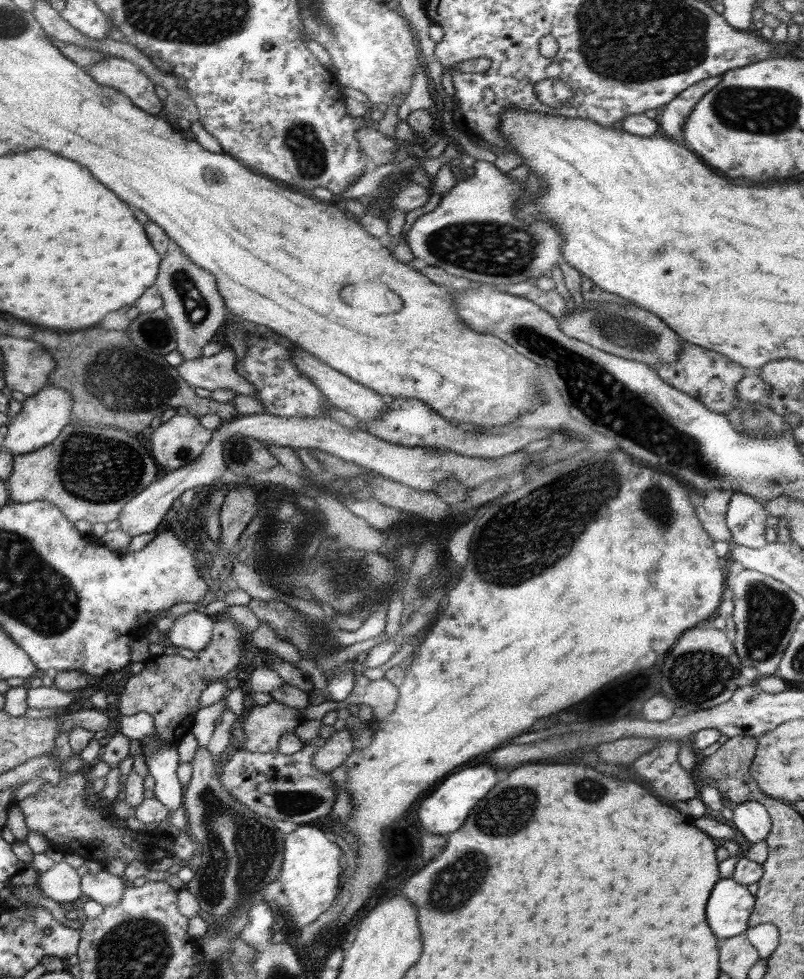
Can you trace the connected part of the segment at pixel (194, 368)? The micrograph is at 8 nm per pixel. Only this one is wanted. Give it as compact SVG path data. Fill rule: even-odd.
M222 348L214 356L198 357L198 359L182 362L176 367L180 377L190 386L206 388L206 390L234 390L237 395L256 396L253 384L236 373L235 352L231 348Z

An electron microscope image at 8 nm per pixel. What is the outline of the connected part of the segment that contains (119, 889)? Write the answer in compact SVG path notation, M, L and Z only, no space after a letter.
M105 867L96 875L88 872L81 877L81 892L103 907L118 904L124 893L124 886L125 882L110 874Z

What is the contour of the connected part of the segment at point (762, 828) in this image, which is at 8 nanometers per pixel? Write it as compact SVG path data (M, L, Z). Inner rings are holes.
M747 800L734 806L732 810L734 813L732 822L738 834L744 834L750 845L762 842L768 837L772 822L763 804Z

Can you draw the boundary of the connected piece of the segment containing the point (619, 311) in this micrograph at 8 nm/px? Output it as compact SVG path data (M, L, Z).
M584 300L579 311L566 313L558 318L560 330L569 338L586 342L592 348L642 362L653 368L657 364L676 364L678 352L682 352L682 338L655 314L640 308L636 304L614 304L613 302L591 302Z

